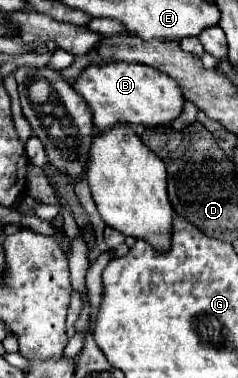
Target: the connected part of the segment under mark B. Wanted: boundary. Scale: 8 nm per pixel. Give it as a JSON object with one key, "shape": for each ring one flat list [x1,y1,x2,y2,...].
{"shape":[[110,62,100,66,92,64,74,82,74,90,82,94,82,98,90,106,94,126,98,130,110,130,110,126,118,124,144,128,170,126,182,114,184,108,184,96,180,92,178,82,144,64,126,62]]}

